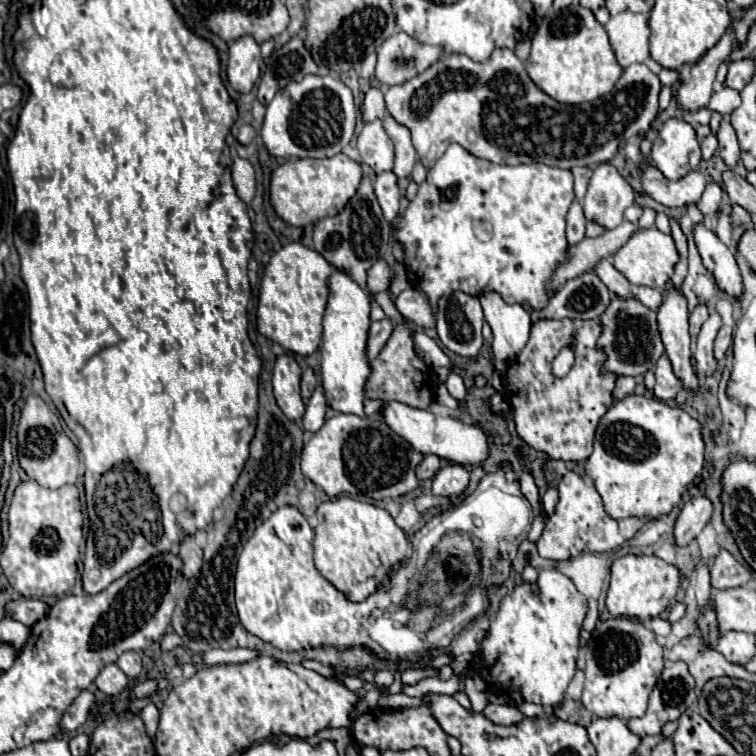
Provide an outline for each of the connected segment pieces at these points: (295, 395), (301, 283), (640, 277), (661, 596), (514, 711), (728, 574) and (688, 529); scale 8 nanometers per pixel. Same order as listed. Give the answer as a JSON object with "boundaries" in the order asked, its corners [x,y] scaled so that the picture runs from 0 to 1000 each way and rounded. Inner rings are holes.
{"boundaries":[[[[381,468],[368,471],[360,492],[362,524],[373,545],[389,558],[399,556],[405,545],[405,537],[397,524],[397,497],[399,497],[399,489],[386,471]]],[[[397,320],[373,325],[352,349],[341,392],[341,439],[378,463],[410,471],[426,452],[426,418],[434,399],[439,352],[418,331]]],[[[852,302],[836,310],[836,315],[820,331],[812,333],[810,347],[812,347],[812,354],[823,360],[836,376],[878,381],[889,365],[892,349],[897,347],[897,333],[894,333],[889,312],[876,310],[870,302]]],[[[823,735],[810,746],[807,778],[802,788],[802,804],[810,815],[825,817],[865,817],[873,815],[892,794],[899,775],[899,757],[894,749],[878,743],[870,735]]],[[[646,931],[640,937],[640,947],[653,955],[653,958],[661,958],[661,960],[677,960],[677,958],[685,958],[693,947],[688,944],[688,939],[683,934],[675,934],[675,931]]],[[[955,728],[955,733],[947,738],[942,749],[942,775],[947,780],[966,780],[987,775],[995,767],[995,757],[984,751],[966,730]]],[[[923,656],[915,659],[905,672],[899,685],[894,688],[894,698],[892,698],[892,714],[899,722],[913,720],[926,704],[929,698],[939,690],[942,685],[942,661],[937,656]]]]}

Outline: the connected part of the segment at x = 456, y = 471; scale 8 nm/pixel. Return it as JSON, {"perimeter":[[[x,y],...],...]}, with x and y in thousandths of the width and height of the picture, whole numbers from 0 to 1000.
{"perimeter":[[[595,614],[577,624],[577,630],[571,635],[571,651],[577,656],[601,659],[601,656],[614,653],[614,648],[619,646],[619,638],[622,638],[619,622],[608,614]]]}

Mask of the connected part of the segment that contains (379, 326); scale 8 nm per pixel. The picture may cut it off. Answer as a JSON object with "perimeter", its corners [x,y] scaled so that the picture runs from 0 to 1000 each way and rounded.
{"perimeter":[[[508,421],[503,426],[492,426],[489,439],[487,439],[487,474],[489,476],[495,476],[503,468],[503,463],[513,452],[519,437],[521,437],[521,429],[513,421]]]}

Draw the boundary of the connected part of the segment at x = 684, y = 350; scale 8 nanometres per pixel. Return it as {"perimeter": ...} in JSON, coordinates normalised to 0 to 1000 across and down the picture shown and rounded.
{"perimeter":[[[886,376],[870,407],[870,437],[889,479],[894,497],[913,516],[923,513],[921,492],[913,481],[913,442],[910,442],[910,402],[899,381]]]}

